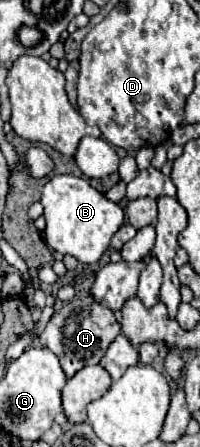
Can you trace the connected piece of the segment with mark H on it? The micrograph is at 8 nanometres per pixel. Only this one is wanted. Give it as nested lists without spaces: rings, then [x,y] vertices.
[[[81,291],[73,301],[63,303],[59,313],[51,317],[45,331],[39,335],[39,343],[43,347],[49,347],[59,357],[61,367],[69,379],[87,363],[97,365],[105,355],[107,347],[115,341],[119,333],[121,333],[121,327],[113,311],[109,307],[103,307],[103,303],[95,303],[95,299],[91,299],[91,293]]]

